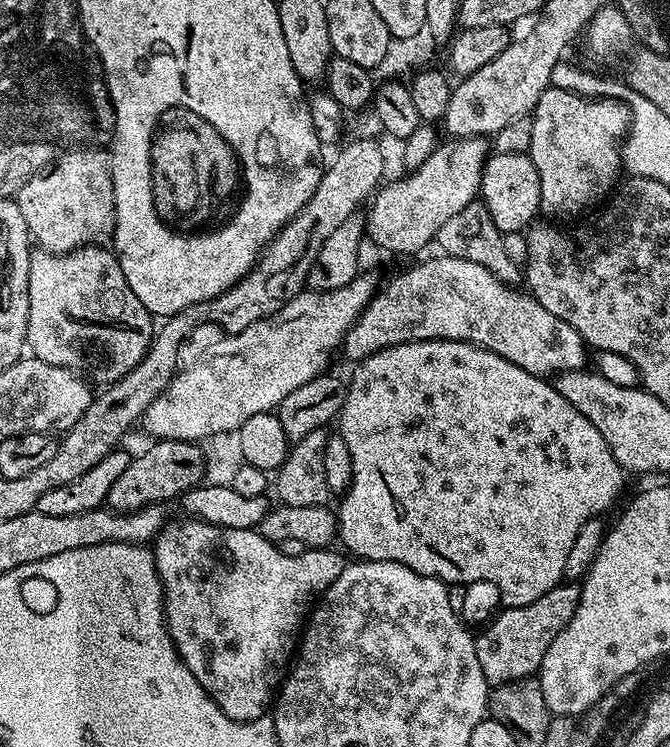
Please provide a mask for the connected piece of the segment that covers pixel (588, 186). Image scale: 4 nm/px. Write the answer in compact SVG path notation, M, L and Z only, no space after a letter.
M549 86L542 98L538 98L538 106L531 117L534 135L530 138L527 155L532 157L534 170L538 170L538 178L542 182L540 211L545 217L576 216L595 200L603 201L617 187L616 175L622 172L622 141L628 134L628 123L632 120L625 104L619 100L579 96L570 90Z

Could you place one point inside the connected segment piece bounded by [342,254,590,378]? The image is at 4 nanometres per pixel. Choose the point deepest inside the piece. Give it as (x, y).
(447, 298)

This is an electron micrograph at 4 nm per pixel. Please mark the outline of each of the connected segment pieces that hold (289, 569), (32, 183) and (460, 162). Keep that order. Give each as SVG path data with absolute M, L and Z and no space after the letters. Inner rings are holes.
M185 518L186 520L176 520L165 523L160 529L150 551L156 560L156 569L160 575L160 581L164 587L164 621L168 623L168 633L174 642L176 652L182 658L184 665L198 678L198 682L206 690L206 694L216 705L224 711L230 718L235 720L262 720L269 715L274 701L278 695L278 689L290 668L290 661L298 648L298 637L302 632L302 625L313 607L313 598L324 595L326 589L331 586L342 574L346 567L346 560L343 560L338 553L332 552L331 547L309 548L308 551L298 554L298 558L290 558L290 554L282 554L279 546L271 544L266 538L260 536L259 531L247 528L246 530L234 530L233 528L223 528L217 524L207 524L204 520L197 518Z
M76 146L64 150L51 165L20 187L14 199L28 227L28 235L45 252L72 252L88 244L104 246L116 229L116 199L112 161L99 147Z
M457 136L445 141L437 143L434 154L422 166L411 169L401 180L389 179L371 197L372 209L366 212L369 241L388 252L420 252L435 241L438 230L452 215L479 197L482 170L490 155L489 141L482 136Z

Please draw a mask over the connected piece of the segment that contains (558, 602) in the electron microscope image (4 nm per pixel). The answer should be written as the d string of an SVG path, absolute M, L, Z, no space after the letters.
M561 582L542 594L538 602L530 602L530 606L504 608L481 631L485 632L475 637L478 666L482 666L482 674L489 686L514 682L527 676L535 677L540 671L542 658L546 658L546 650L550 650L550 642L554 642L570 618L574 618L579 601L580 584Z

